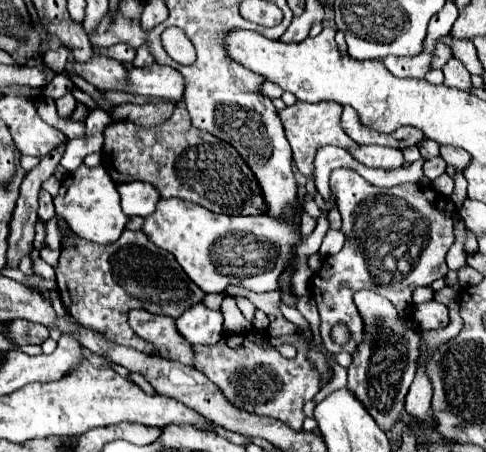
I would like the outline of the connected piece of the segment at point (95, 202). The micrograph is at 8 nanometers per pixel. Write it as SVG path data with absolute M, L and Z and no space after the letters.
M80 166L74 172L70 172L66 180L62 180L60 194L54 198L54 206L56 206L56 214L62 216L80 238L86 238L98 244L108 244L118 240L118 236L122 234L128 222L128 216L124 216L120 208L117 185L109 174L106 174L104 168Z

